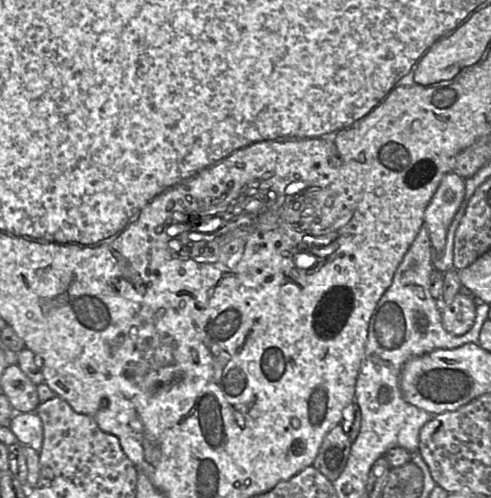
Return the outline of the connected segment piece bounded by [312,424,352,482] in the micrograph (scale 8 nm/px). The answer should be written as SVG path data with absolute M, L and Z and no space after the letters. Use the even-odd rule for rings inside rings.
M341 424L336 425L324 436L312 466L333 482L347 464L351 444Z

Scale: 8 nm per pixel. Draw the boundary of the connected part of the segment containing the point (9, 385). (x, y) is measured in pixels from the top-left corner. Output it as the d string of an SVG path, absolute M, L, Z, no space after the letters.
M18 364L8 365L1 378L1 391L8 398L14 413L36 412L40 404L37 385L20 369Z

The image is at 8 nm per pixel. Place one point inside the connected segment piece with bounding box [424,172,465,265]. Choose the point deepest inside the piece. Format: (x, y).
(450, 193)

